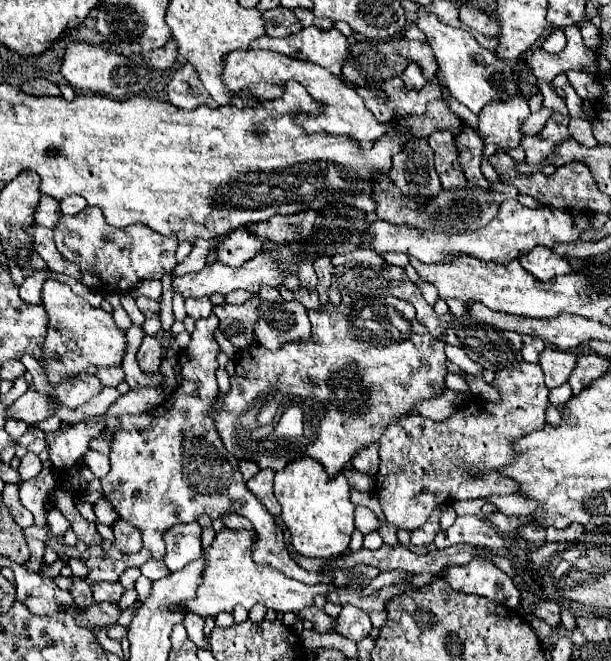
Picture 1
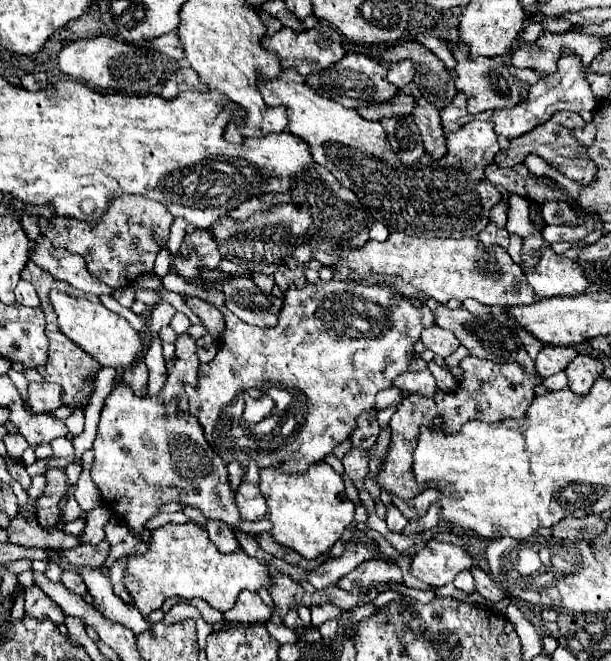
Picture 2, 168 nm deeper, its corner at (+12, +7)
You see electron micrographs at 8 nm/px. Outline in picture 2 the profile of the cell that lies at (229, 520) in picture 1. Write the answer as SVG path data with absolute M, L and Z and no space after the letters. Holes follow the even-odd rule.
M208 520L206 530L208 530L208 536L212 538L212 542L216 544L216 548L220 548L222 552L234 552L238 548L234 532L232 532L232 528L226 522Z

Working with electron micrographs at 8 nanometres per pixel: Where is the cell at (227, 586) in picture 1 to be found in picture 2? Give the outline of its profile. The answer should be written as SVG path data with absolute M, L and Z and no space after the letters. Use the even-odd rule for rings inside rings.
M170 522L162 528L156 528L150 538L150 548L144 554L128 556L124 582L142 616L158 610L164 600L172 596L182 596L188 600L202 598L214 610L226 612L236 604L236 598L242 590L256 592L260 588L272 588L272 576L264 562L250 558L242 550L222 554L208 538L208 532L196 522Z

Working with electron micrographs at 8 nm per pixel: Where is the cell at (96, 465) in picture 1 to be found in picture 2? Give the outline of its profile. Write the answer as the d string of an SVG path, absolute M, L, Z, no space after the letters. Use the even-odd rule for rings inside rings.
M94 450L84 452L84 456L82 456L82 474L80 474L80 480L78 480L76 492L74 492L78 504L80 504L80 508L84 512L90 512L92 508L96 508L96 506L102 504L100 492L98 492L96 484L92 482L92 476L90 476L92 462L94 462Z

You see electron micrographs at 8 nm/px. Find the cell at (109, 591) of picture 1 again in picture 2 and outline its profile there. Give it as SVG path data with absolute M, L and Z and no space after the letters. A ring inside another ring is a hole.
M66 570L66 572L62 574L62 584L64 584L70 592L74 592L74 594L78 594L78 596L84 596L84 594L88 592L86 584L82 582L82 576L80 576L78 572L72 572L72 570Z

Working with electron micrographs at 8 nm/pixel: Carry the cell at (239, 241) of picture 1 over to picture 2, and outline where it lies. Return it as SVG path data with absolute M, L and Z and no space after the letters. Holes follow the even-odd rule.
M194 230L192 234L184 236L180 246L180 254L174 258L174 270L186 278L196 276L196 268L216 268L222 256L218 252L216 240L208 230Z

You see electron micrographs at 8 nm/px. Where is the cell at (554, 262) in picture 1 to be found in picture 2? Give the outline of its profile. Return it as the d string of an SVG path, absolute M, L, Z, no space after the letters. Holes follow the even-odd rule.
M550 248L540 250L536 266L522 266L528 284L540 298L556 294L580 294L590 286L578 262L554 254Z

